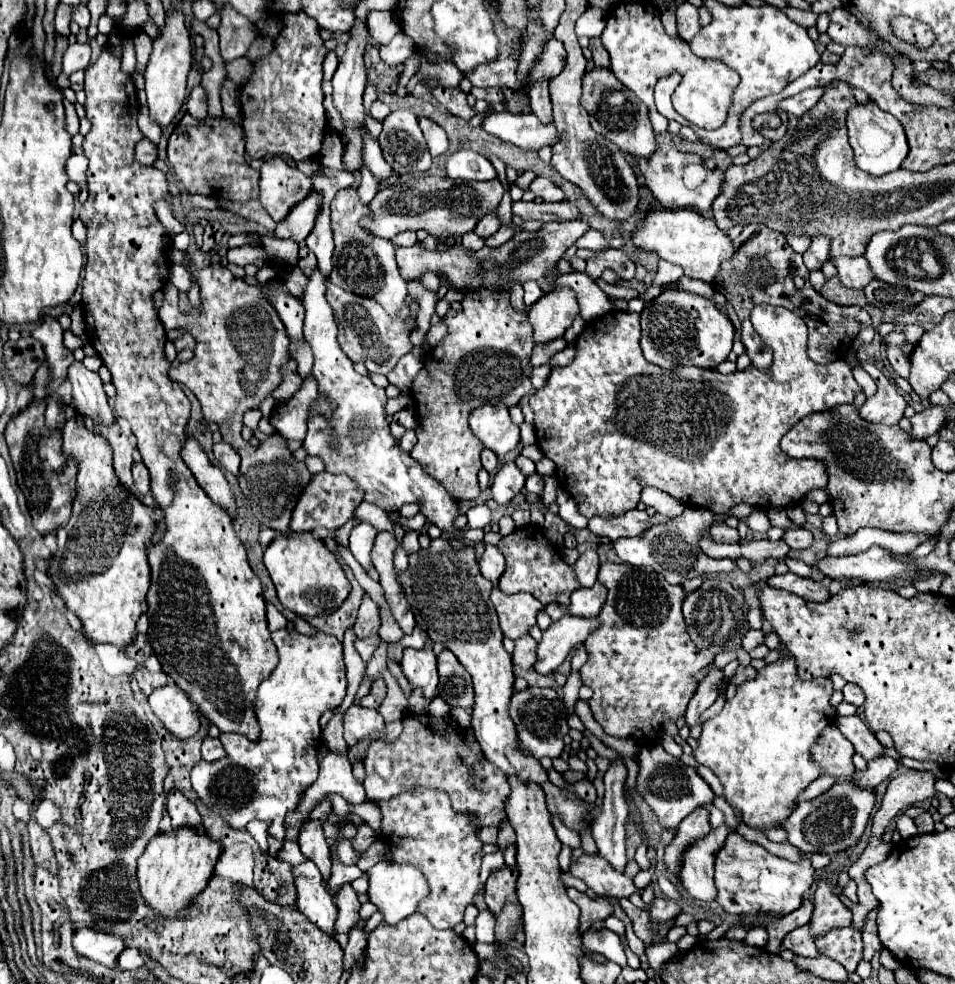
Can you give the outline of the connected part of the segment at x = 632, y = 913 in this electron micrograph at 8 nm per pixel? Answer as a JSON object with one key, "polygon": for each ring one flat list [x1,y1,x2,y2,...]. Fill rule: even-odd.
{"polygon":[[619,900,621,908,625,910,625,914,629,916,629,920,633,922,633,930,635,934,645,942,645,946,649,947,653,945,653,940,656,937,663,938,673,926,673,920,665,922,663,924,655,924,651,922,651,918,646,911,639,910,636,906,633,906,629,900]]}

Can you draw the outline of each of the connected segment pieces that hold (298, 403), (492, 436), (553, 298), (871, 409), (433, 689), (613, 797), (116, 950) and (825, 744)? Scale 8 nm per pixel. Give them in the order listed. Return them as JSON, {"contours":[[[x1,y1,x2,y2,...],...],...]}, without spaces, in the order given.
{"contours":[[[313,378,303,380,301,390,285,404,279,404,275,412,271,414,271,424,273,428,285,436,287,440,297,440,303,442,305,432,307,432,307,418,309,410,317,398,317,382]],[[481,406,473,410,469,426,481,444,497,456,507,456,519,444,519,426,511,422,505,406]],[[557,290,555,294,545,294,527,312,529,324,533,326,535,344,545,344,555,338,561,338,571,326,577,312,579,306,571,290]],[[861,364,865,372,875,380,877,392,865,400,859,414,869,422,883,422,883,424,897,424,903,418,905,408,909,406,905,396,897,392,897,388,877,370,873,364]],[[427,640,423,650,413,650,405,648,403,658,401,658,401,670,405,678,409,680,411,688,421,688,425,698,433,698,437,694,437,668,435,668,435,654,431,650,433,642]],[[611,760,611,766,603,774,605,780,605,798,601,804,601,812,591,818,591,830,593,838,597,842,597,850,615,866,617,870,623,870,627,864,627,854,625,854,625,820,629,816,629,806,625,802,625,778,627,778,627,768,621,760]],[[81,928,73,936,73,948,79,956,113,968,117,956,123,950,123,942,117,936,107,936,103,932,95,932,91,928]],[[829,724,821,732,821,738,817,740,817,746,811,748,811,752,815,754,815,760,821,762,823,774,837,776,839,780,849,780,855,772,855,766,851,762,855,750,835,724]]]}

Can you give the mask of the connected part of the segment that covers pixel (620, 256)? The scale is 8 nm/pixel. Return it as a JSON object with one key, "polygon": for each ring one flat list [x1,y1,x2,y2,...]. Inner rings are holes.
{"polygon":[[615,248,597,250,591,258,587,258,585,274,589,274,591,278,599,278,605,268,613,270,621,280,631,280,635,276,635,264,629,260,629,256,623,250,615,250]]}

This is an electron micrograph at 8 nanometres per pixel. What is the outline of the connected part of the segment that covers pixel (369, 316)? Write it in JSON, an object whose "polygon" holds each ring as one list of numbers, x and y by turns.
{"polygon":[[327,280,327,302,333,308,335,322,339,326,339,344,343,352,349,356,351,362,363,362,369,372,377,374,387,374,391,366,397,364,401,356,405,356,413,344,409,340,409,330,405,328,405,318,409,316,409,306,403,310,403,318,387,318,385,310,377,304,371,302,369,298,357,296,353,292,347,292]]}

